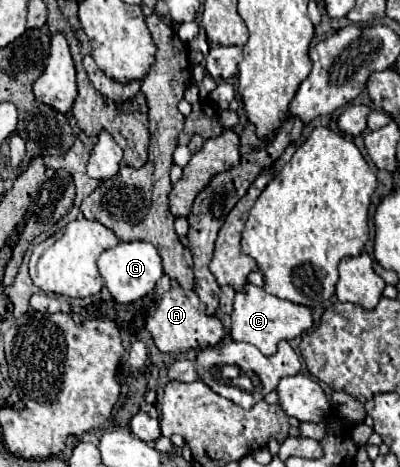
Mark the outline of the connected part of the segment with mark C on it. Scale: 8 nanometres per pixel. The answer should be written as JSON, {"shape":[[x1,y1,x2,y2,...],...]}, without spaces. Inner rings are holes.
{"shape":[[246,283,246,287,236,293,234,299,234,311,232,311,232,327,230,335,234,341,244,341,256,345,266,357,276,353,278,341,294,339,308,331,312,327,312,311,304,305,296,305,284,299,278,299,276,295,266,293,262,287,256,287,252,283]]}

